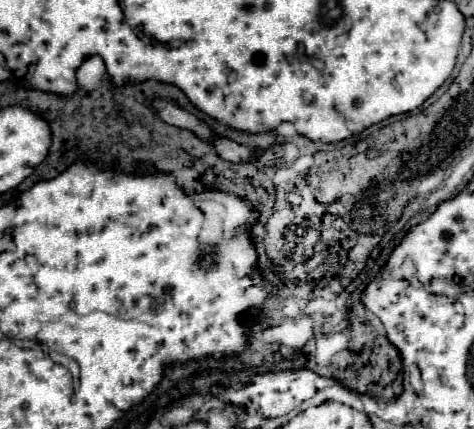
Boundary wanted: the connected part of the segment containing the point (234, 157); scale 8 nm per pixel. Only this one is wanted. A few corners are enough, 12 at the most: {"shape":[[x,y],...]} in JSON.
{"shape":[[213,140],[221,158],[243,162],[253,150],[231,140]]}

